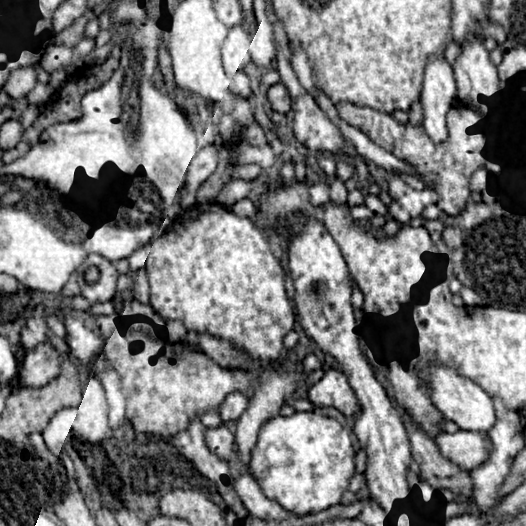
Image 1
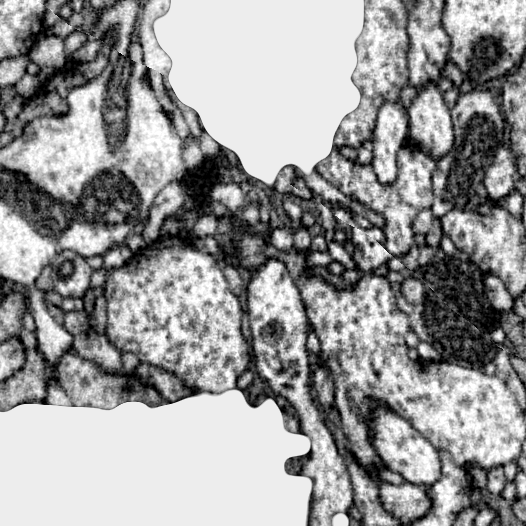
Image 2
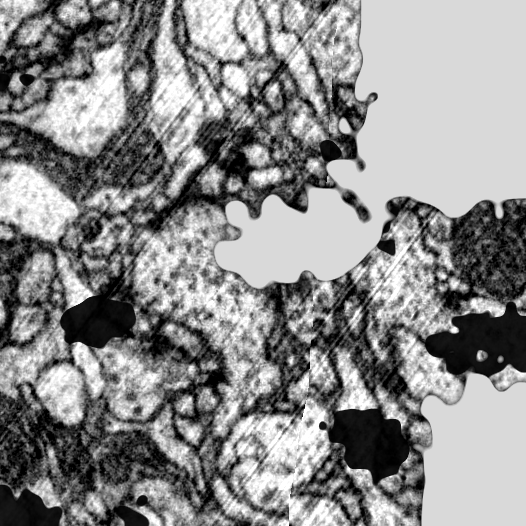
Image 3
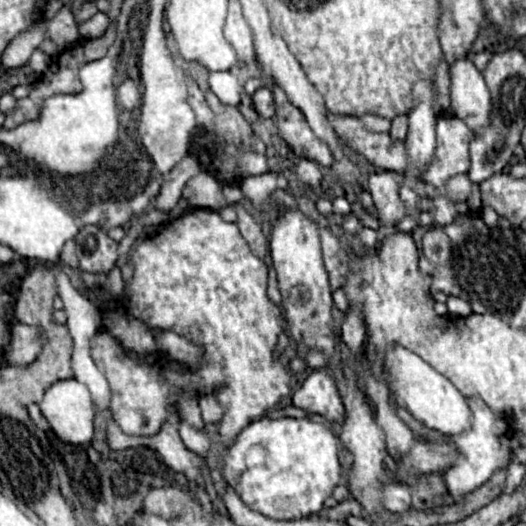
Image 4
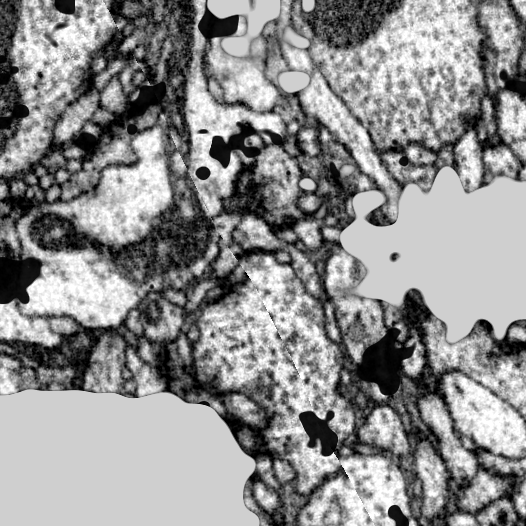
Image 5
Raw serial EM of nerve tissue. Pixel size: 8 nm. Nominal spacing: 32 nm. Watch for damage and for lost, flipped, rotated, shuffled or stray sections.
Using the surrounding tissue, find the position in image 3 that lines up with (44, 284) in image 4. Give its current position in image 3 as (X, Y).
(44, 265)

